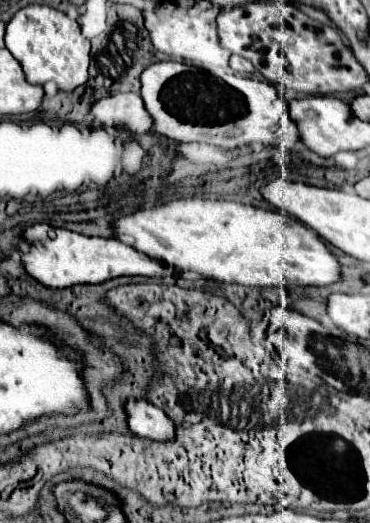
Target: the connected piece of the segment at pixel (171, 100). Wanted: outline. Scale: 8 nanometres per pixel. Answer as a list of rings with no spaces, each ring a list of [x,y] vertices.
[[[157,62],[145,68],[145,72],[141,74],[141,98],[145,102],[147,112],[155,120],[155,132],[177,142],[205,142],[221,148],[237,148],[259,142],[263,146],[279,146],[279,150],[285,154],[295,152],[297,144],[301,142],[299,130],[295,122],[289,118],[287,100],[279,94],[275,84],[257,78],[235,76],[227,82],[219,76],[213,76],[207,70],[201,70],[185,62]]]

